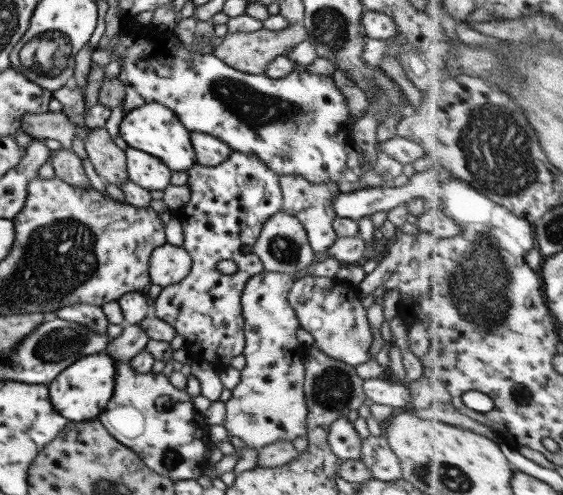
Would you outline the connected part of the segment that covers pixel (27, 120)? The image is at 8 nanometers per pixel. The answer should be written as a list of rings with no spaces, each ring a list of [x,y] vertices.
[[[25,112],[21,116],[20,130],[31,138],[57,139],[64,149],[72,151],[74,137],[84,140],[89,127],[69,122],[68,117],[61,112],[45,112],[42,114]]]

